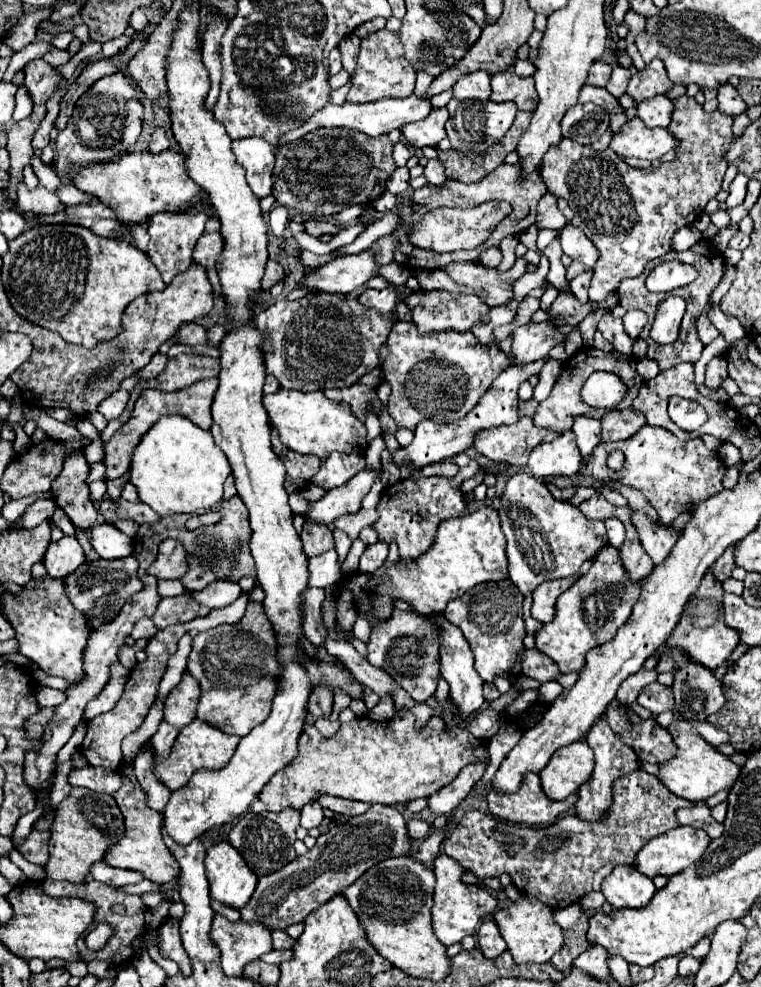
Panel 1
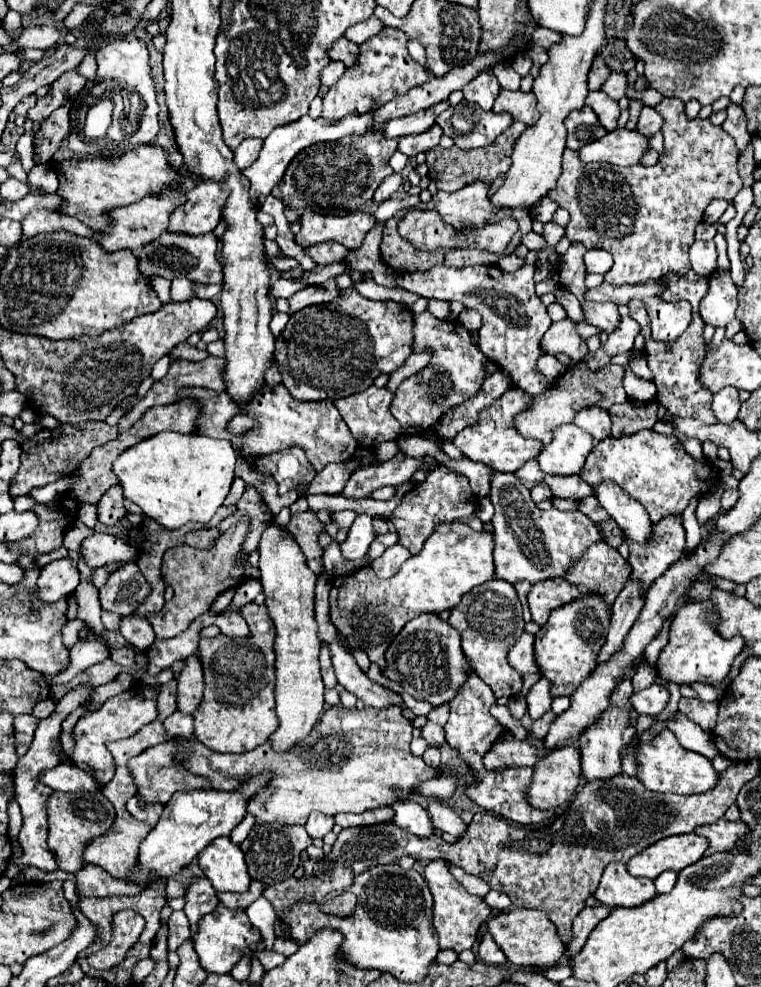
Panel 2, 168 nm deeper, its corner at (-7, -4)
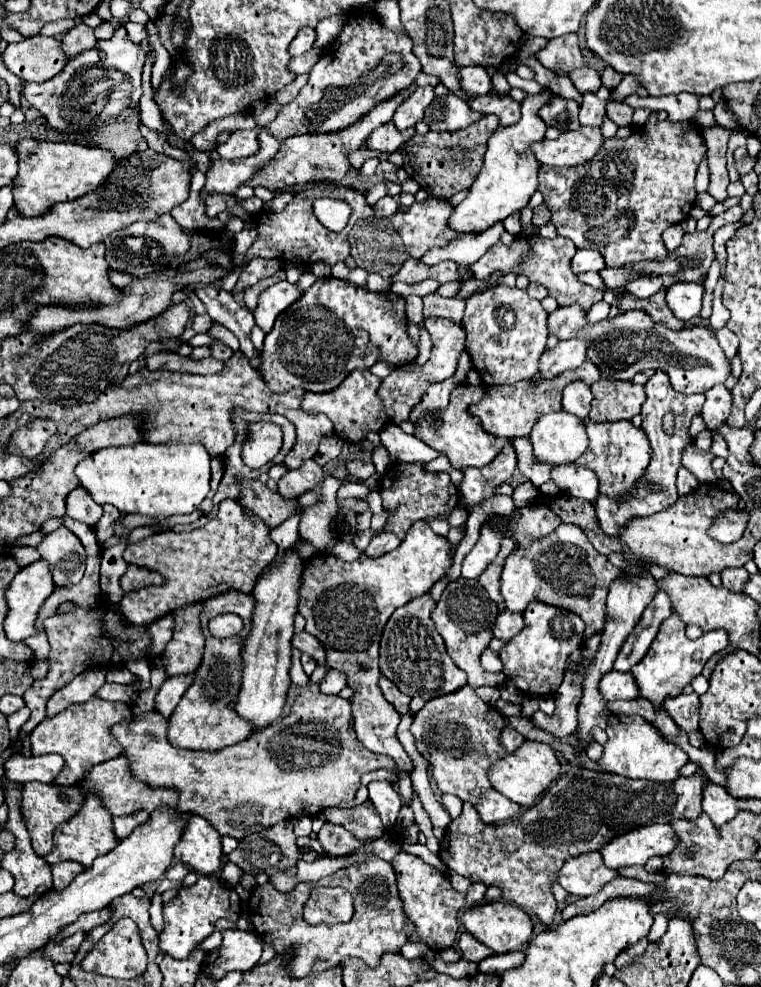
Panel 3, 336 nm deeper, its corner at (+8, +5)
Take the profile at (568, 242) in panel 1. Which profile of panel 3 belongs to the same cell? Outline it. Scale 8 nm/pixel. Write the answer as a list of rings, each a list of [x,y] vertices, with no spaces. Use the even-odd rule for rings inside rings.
[[[578,249],[576,255],[572,257],[572,271],[582,273],[582,271],[600,271],[604,269],[604,259],[600,253],[590,251],[590,249]]]

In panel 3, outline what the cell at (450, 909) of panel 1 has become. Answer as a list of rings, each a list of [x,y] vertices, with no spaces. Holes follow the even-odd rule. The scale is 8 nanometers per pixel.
[[[400,853],[398,857],[394,857],[392,865],[398,873],[398,889],[400,889],[400,897],[404,901],[404,913],[416,925],[416,931],[410,941],[424,941],[430,945],[430,949],[436,949],[436,951],[452,947],[456,943],[456,935],[458,935],[458,913],[466,907],[476,905],[482,899],[486,885],[474,883],[470,887],[470,891],[458,893],[452,889],[450,881],[436,867],[430,867],[420,857],[408,855],[408,853]]]

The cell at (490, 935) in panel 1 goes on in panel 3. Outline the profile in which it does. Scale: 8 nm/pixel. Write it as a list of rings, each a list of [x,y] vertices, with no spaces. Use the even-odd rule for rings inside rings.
[[[466,931],[460,935],[458,949],[460,949],[460,953],[462,953],[462,959],[474,961],[474,963],[480,963],[482,959],[486,959],[486,957],[492,955],[492,949],[490,949],[490,947],[486,947],[484,943],[480,943],[476,937],[472,937],[472,935],[466,933]]]

